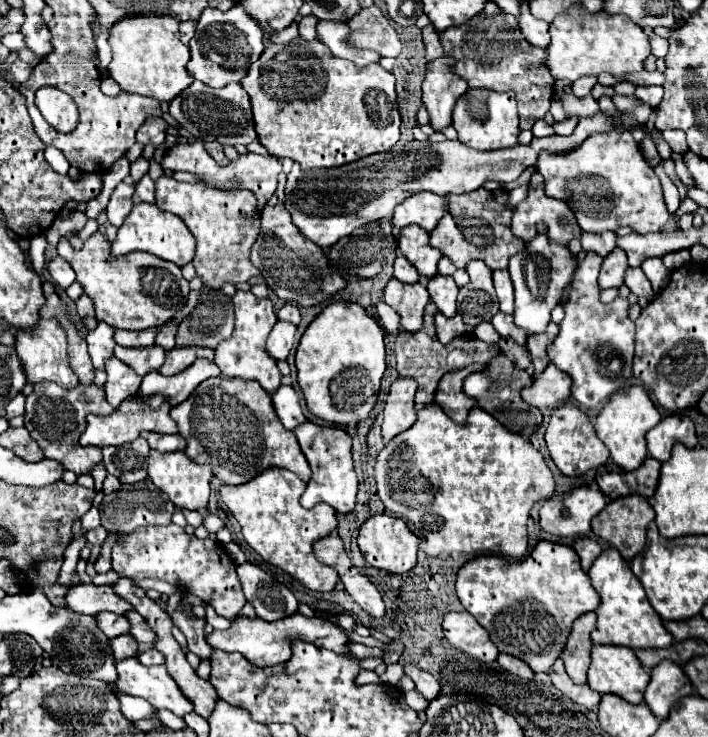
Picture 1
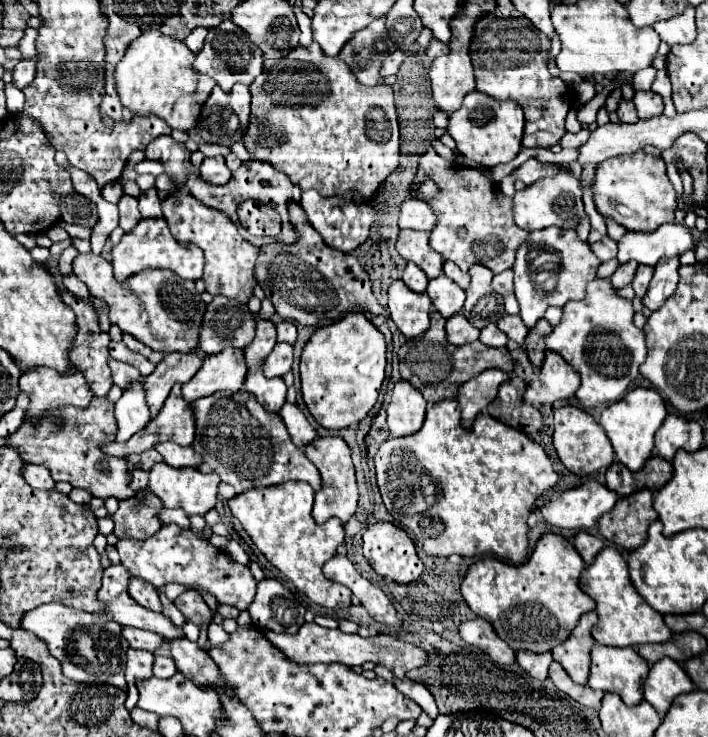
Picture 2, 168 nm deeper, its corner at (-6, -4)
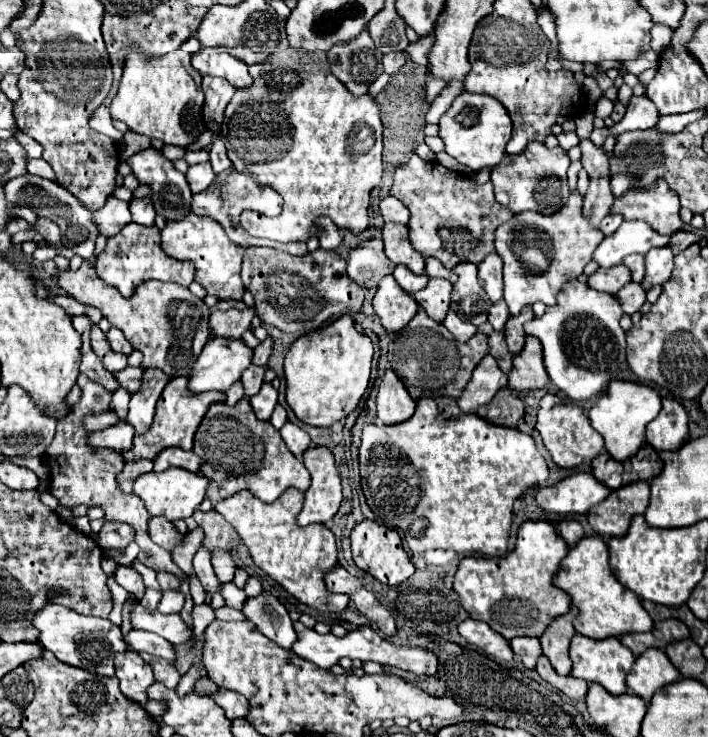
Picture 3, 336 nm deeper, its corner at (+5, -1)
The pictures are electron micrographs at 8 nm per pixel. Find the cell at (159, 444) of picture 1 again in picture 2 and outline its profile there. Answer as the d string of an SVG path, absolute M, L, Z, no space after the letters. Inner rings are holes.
M160 442L154 446L162 456L164 456L164 462L168 466L174 466L174 468L184 468L184 466L198 466L202 462L202 456L196 454L190 446L178 446L174 442Z

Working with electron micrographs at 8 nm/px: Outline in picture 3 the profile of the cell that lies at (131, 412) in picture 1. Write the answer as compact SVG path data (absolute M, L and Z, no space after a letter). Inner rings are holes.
M173 377L161 399L157 401L157 413L151 429L145 435L139 435L133 439L133 449L129 451L129 461L133 459L155 459L157 451L163 451L165 447L181 447L185 451L193 449L193 437L197 427L201 425L201 419L205 417L205 411L213 403L225 403L225 393L193 393L187 387L187 377Z

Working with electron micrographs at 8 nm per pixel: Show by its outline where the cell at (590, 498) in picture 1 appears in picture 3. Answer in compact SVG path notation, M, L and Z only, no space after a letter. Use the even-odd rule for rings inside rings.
M575 473L551 487L543 487L537 493L537 503L551 513L587 513L593 505L601 503L609 495L609 487L597 481L591 473Z

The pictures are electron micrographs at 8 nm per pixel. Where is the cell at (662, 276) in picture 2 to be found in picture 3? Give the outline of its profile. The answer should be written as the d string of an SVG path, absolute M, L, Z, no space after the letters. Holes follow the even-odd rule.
M669 247L651 249L645 255L645 277L641 281L643 287L659 285L661 281L667 281L673 271L673 253Z

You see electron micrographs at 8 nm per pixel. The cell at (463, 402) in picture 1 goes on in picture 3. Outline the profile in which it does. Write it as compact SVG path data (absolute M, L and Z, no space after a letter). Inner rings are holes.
M485 355L475 367L469 385L465 387L461 399L457 401L461 411L475 413L477 407L487 405L499 389L507 385L507 375L497 367L497 361L491 355Z

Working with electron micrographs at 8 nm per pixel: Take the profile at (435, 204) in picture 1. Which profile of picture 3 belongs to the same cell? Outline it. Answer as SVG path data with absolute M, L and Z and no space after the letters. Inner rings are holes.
M385 197L385 199L381 199L379 209L381 209L381 215L385 221L395 221L395 223L403 223L403 225L409 223L409 209L405 209L405 205L399 203L399 199Z

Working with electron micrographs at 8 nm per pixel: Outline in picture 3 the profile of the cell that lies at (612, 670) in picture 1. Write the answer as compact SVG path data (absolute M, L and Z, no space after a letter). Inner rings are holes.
M575 633L571 639L571 649L569 649L573 669L571 675L585 679L587 683L599 683L603 685L611 695L623 695L627 691L625 687L625 677L635 661L633 653L619 641L619 639L603 639L603 641L593 641L585 639L583 635Z

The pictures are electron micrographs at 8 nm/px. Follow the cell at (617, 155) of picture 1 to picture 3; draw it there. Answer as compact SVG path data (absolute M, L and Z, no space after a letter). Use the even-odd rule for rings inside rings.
M659 179L655 189L627 191L623 197L615 199L611 211L621 213L627 221L641 219L649 223L659 235L673 235L683 227L679 209L681 205L677 193L665 187L665 183Z

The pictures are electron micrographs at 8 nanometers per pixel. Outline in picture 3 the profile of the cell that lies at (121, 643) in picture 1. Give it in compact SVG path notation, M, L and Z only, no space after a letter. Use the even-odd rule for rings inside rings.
M121 653L115 657L117 679L121 681L121 691L129 699L145 705L147 703L147 687L153 683L153 669L145 663L137 653Z

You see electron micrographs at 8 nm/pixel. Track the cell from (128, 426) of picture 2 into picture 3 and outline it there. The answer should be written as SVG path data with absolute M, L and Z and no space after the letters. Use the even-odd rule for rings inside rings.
M119 421L115 427L105 429L105 431L97 431L93 435L89 435L89 443L91 447L109 447L115 449L119 455L123 455L125 451L129 451L129 447L133 447L133 427L127 425L125 421Z

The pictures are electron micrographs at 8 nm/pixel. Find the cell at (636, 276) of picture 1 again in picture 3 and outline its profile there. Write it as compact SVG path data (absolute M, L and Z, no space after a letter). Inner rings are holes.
M629 255L629 257L623 259L623 265L629 267L633 281L641 283L641 279L645 275L645 259L643 259L643 255Z

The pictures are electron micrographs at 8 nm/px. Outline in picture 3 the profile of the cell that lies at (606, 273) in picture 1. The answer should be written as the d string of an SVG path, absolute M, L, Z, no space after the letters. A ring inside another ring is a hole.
M615 265L611 269L597 269L593 275L589 275L587 285L595 291L617 295L617 291L631 281L629 269L625 265Z

